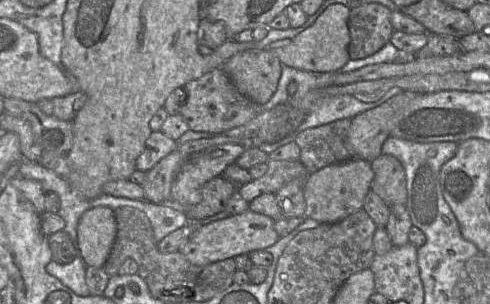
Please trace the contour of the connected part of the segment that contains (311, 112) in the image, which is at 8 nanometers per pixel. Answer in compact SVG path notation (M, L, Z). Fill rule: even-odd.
M282 64L282 73L279 79L277 89L268 102L261 106L262 110L270 110L279 104L287 104L306 114L305 120L296 129L297 133L308 128L313 128L321 125L325 125L336 120L349 118L380 106L391 97L403 93L399 87L393 87L389 89L379 100L374 102L364 102L352 95L340 95L340 96L325 96L322 95L320 89L328 85L333 85L333 73L332 72L313 72L298 70L293 67L289 67ZM290 82L296 83L296 92L290 96L287 87Z

